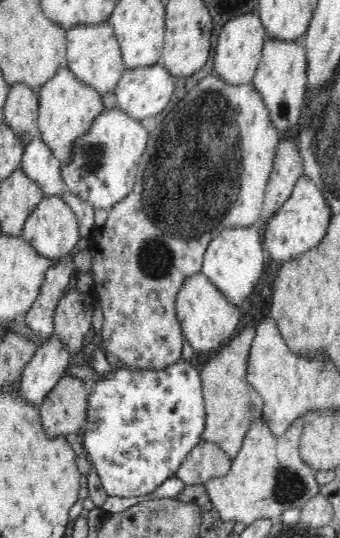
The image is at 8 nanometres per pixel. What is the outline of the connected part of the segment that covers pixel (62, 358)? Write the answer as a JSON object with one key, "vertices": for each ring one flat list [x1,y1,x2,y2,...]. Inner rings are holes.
{"vertices":[[54,333,42,342,42,346,37,347,33,359,26,363,20,381,16,384,20,395,37,408,57,381,66,374,65,369,72,359]]}

